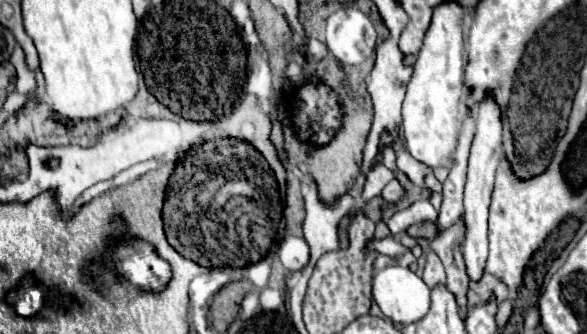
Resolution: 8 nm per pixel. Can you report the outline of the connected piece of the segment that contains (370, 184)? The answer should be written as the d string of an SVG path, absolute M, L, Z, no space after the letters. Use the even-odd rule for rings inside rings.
M375 164L369 168L367 172L367 180L365 180L365 188L361 192L363 198L373 198L377 194L381 194L381 190L385 188L387 182L393 180L393 172L387 170L383 164Z

